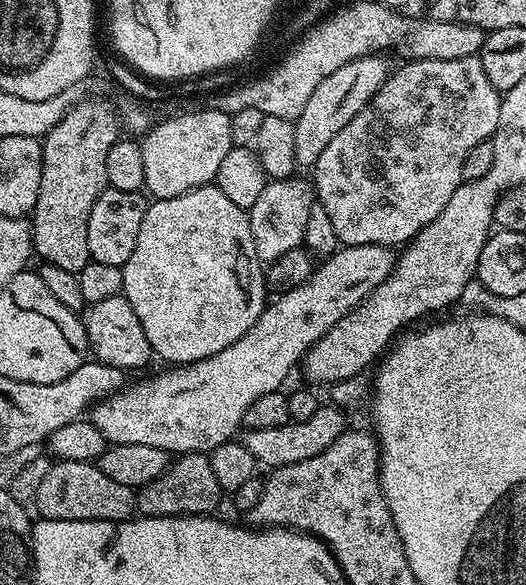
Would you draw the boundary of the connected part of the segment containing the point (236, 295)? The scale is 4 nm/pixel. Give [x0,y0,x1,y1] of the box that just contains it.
[121,185,268,365]

